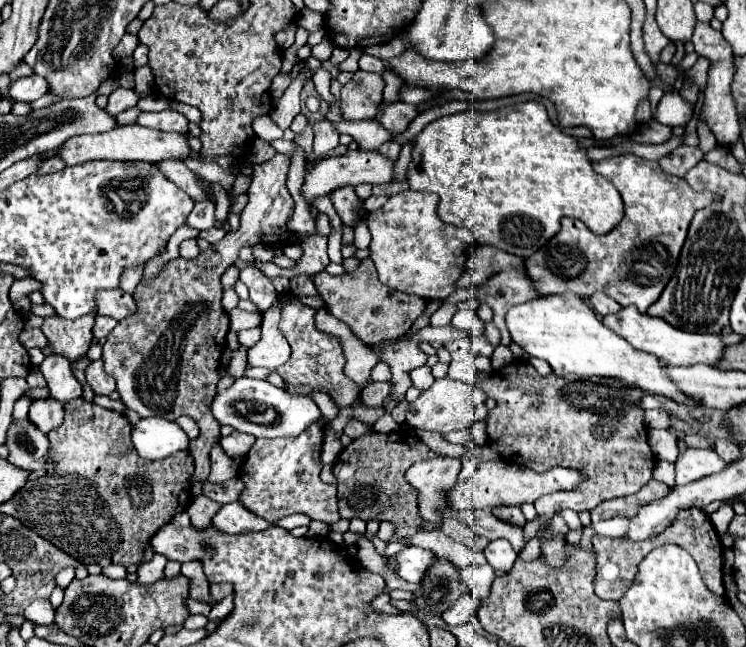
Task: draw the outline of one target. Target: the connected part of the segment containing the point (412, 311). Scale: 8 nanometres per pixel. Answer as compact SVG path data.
M363 259L353 273L333 277L321 271L313 277L313 281L327 305L327 311L335 315L339 321L347 323L351 331L367 345L379 345L385 339L397 339L399 335L405 335L413 321L425 311L425 299L419 299L417 295L399 293L383 285L371 259Z

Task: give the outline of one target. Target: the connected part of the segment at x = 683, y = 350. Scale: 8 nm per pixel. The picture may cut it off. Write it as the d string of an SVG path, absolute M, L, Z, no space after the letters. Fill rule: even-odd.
M623 307L619 313L605 315L603 323L607 327L611 327L611 331L615 331L627 343L631 343L635 349L651 353L651 355L657 355L665 363L675 363L675 365L697 365L697 363L703 363L703 365L719 367L723 363L725 349L729 347L721 339L721 335L717 335L717 333L687 333L687 331L681 331L681 329L673 327L665 319L651 317L647 313L639 313L637 307Z

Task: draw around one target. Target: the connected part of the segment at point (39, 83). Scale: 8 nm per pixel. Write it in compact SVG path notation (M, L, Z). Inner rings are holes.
M29 75L29 77L21 77L9 83L9 97L13 97L15 101L23 101L23 103L31 103L39 97L43 97L47 93L47 81L39 75Z

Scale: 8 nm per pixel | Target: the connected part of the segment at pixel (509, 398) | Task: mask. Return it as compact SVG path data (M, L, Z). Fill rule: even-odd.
M515 361L503 369L499 369L493 377L489 377L483 383L485 393L497 401L497 407L489 411L487 415L487 435L489 443L497 445L491 447L497 453L503 455L505 461L511 461L511 455L525 467L545 473L553 467L571 467L573 471L579 471L585 479L577 485L575 491L557 491L547 496L539 498L535 503L538 515L544 517L547 522L537 532L537 537L543 541L541 553L551 559L551 563L559 565L563 563L563 545L566 543L564 535L559 533L549 534L552 518L557 509L575 509L575 511L591 511L599 503L613 499L613 497L623 497L623 495L633 495L639 491L653 473L655 467L655 455L649 447L647 441L647 425L645 425L645 409L639 407L639 401L647 395L639 387L625 387L621 381L613 383L587 383L581 379L565 379L557 375L545 375L541 377L531 363L527 361Z

